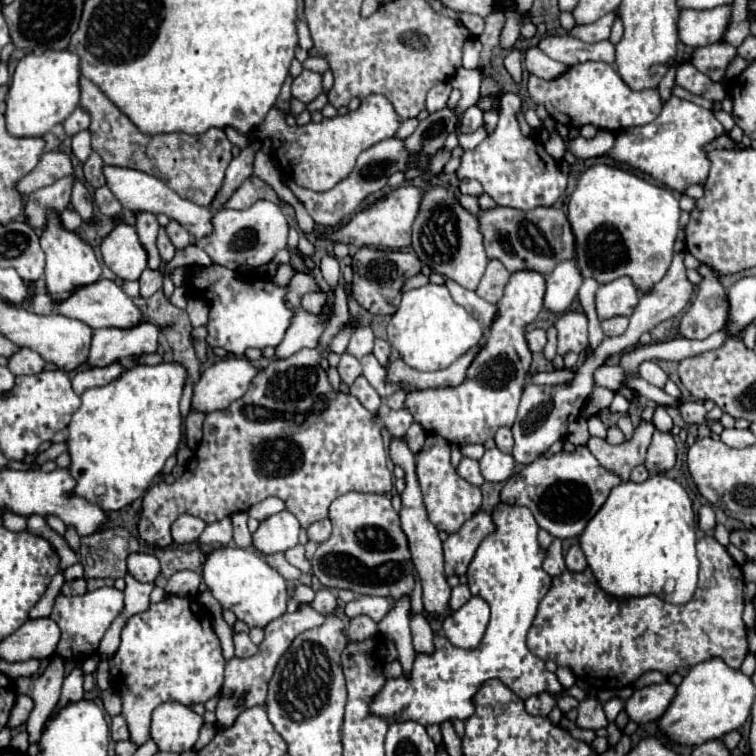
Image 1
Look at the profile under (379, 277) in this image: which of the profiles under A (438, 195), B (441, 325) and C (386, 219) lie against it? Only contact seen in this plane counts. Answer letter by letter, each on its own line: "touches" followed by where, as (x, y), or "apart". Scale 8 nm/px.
A: touches (416, 256)
B: touches (398, 305)
C: touches (383, 247)

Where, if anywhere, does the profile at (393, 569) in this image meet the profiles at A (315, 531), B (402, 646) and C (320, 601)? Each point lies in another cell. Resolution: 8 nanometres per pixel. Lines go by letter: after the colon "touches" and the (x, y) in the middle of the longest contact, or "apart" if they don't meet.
A: touches (331, 531)
B: touches (402, 598)
C: touches (327, 588)

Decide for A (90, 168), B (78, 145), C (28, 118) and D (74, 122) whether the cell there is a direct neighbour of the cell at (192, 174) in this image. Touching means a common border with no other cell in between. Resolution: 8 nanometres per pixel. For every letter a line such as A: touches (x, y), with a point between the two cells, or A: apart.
A: touches (99, 155)
B: touches (90, 140)
C: touches (79, 90)
D: touches (88, 115)

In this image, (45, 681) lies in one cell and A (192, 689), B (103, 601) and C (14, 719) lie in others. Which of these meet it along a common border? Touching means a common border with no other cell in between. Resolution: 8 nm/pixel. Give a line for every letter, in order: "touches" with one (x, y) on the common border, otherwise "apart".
A: apart
B: touches (60, 657)
C: touches (32, 702)

